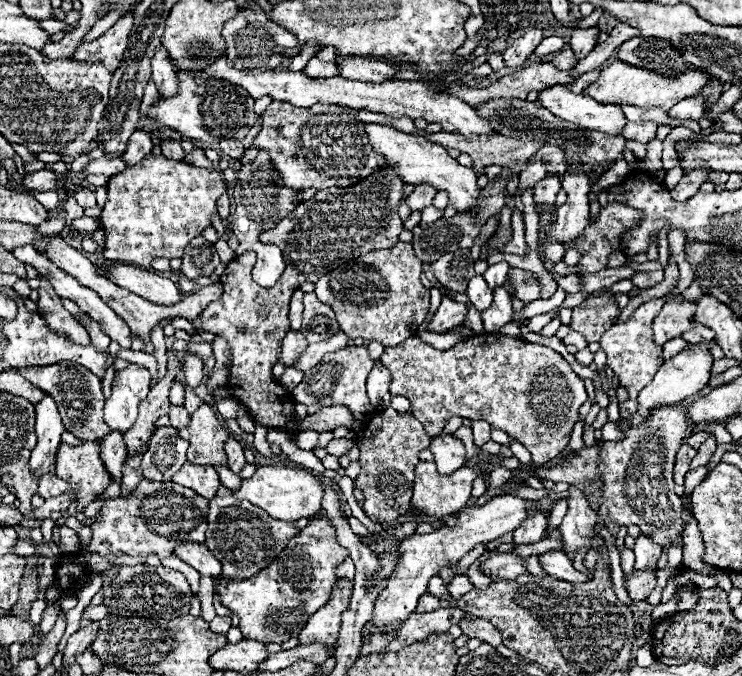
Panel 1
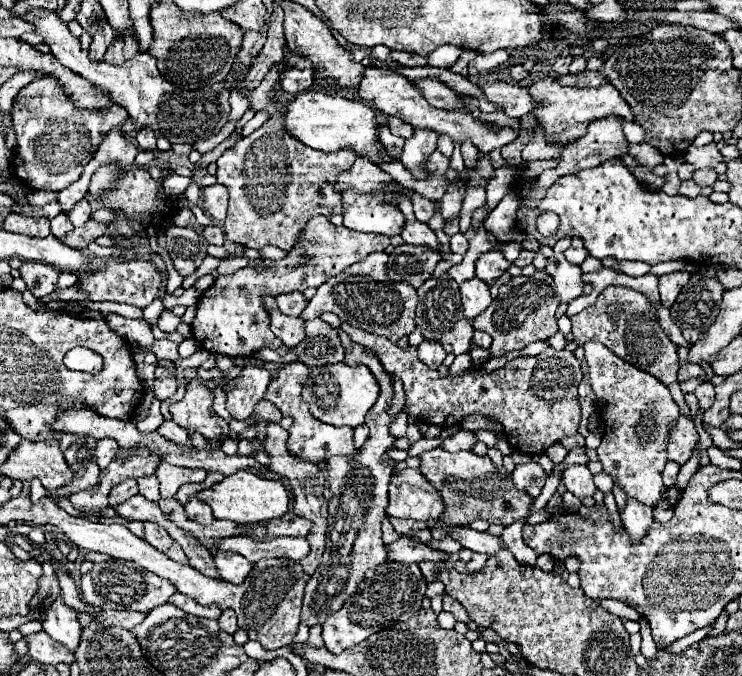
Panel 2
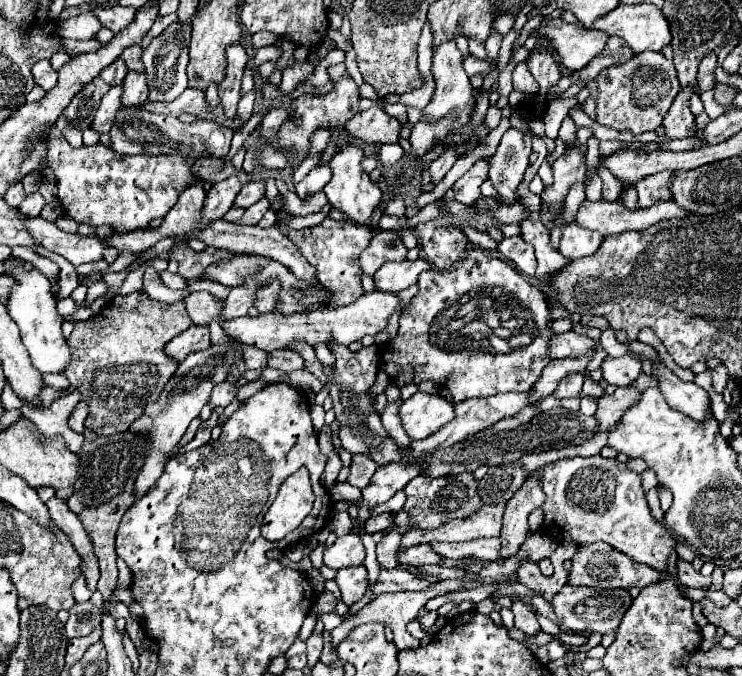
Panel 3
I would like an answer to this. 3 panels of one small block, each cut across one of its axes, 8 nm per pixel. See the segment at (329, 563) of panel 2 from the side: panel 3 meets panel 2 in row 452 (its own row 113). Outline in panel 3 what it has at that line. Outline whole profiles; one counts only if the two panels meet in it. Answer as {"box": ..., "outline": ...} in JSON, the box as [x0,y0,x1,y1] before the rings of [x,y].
{"box":[344,106,400,144],"outline":[[[372,106],[366,112],[354,114],[344,124],[344,132],[368,144],[392,144],[398,142],[400,124],[396,118],[388,116],[380,106]]]}

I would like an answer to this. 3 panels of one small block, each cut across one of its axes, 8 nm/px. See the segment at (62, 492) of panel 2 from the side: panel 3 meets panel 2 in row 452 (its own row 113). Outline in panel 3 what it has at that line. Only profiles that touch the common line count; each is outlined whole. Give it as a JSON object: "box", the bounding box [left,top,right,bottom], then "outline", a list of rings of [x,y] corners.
{"box":[64,78,110,130],"outline":[[[94,78],[90,84],[84,86],[84,90],[80,90],[80,92],[72,98],[70,106],[64,110],[64,118],[66,118],[68,122],[72,122],[72,124],[84,124],[84,126],[78,126],[80,130],[90,128],[90,126],[86,126],[86,124],[94,118],[94,114],[96,114],[96,110],[98,110],[98,106],[100,106],[100,98],[102,98],[108,90],[110,90],[110,86],[108,86],[102,78]]]}

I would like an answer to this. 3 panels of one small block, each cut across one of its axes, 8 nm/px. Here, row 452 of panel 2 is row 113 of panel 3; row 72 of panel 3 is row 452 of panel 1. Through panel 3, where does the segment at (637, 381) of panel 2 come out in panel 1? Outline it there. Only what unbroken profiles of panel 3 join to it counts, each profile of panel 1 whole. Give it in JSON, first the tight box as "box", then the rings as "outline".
{"box":[594,404,690,546],"outline":[[[678,404],[662,406],[654,408],[654,412],[650,412],[642,424],[626,428],[624,440],[600,444],[598,472],[604,482],[604,500],[594,524],[594,538],[600,536],[600,528],[606,522],[616,522],[618,526],[636,524],[656,544],[670,546],[680,538],[684,528],[680,520],[682,500],[678,494],[674,494],[672,470],[674,456],[682,446],[688,426],[690,418],[686,416],[686,408]]]}

